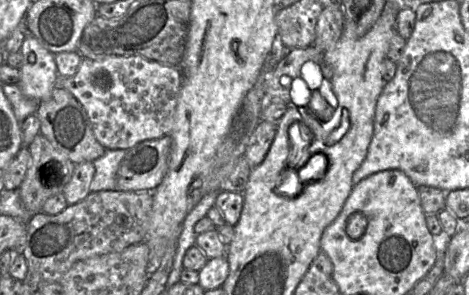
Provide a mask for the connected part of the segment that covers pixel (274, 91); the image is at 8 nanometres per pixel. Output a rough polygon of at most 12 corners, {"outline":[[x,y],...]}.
{"outline":[[314,45],[289,50],[264,79],[265,94],[291,104],[292,82],[303,64],[321,67]]}

